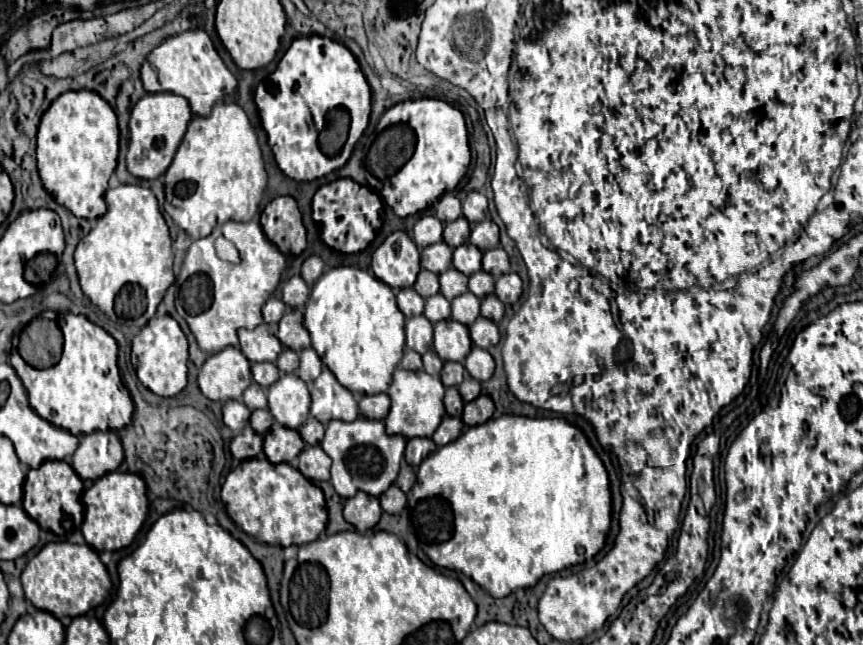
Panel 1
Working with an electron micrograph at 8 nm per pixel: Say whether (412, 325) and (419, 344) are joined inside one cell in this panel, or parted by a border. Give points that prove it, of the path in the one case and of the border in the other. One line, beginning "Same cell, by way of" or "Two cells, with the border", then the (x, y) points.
Same cell, by way of (419, 328)

